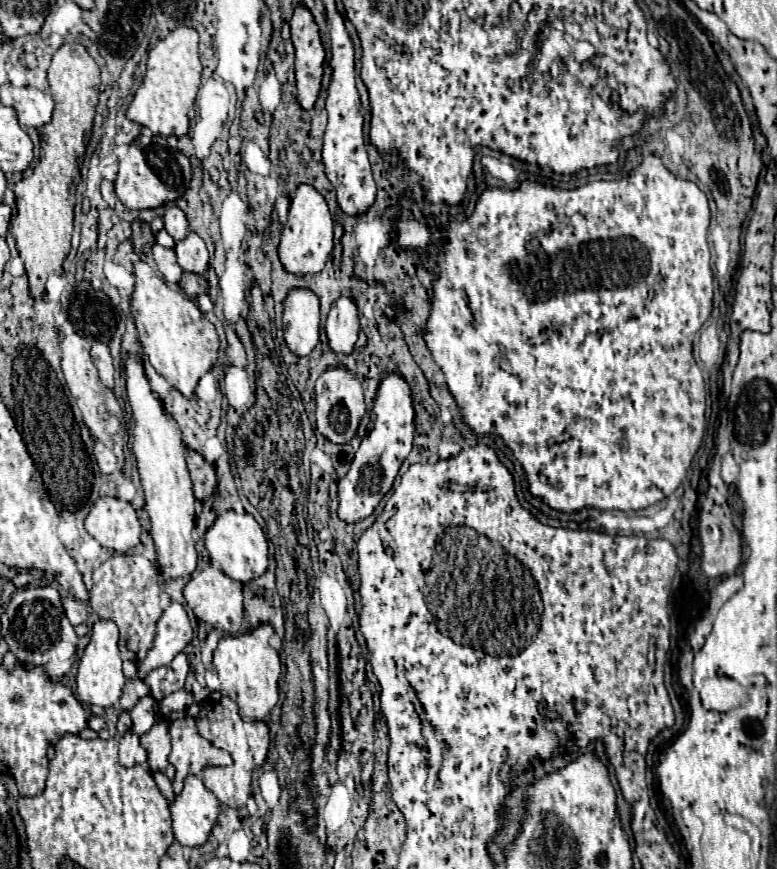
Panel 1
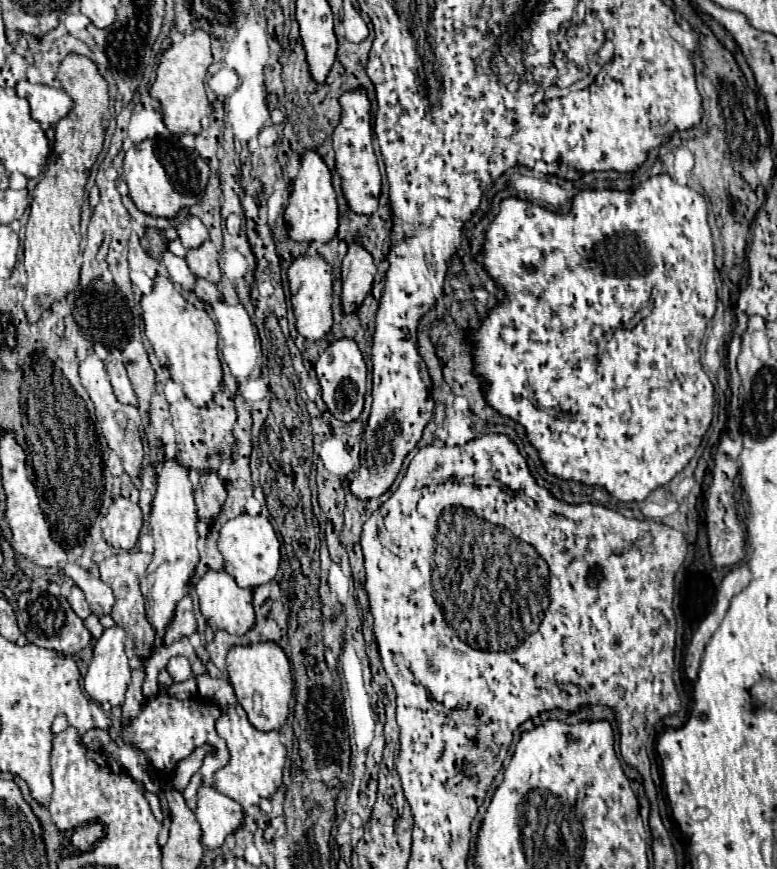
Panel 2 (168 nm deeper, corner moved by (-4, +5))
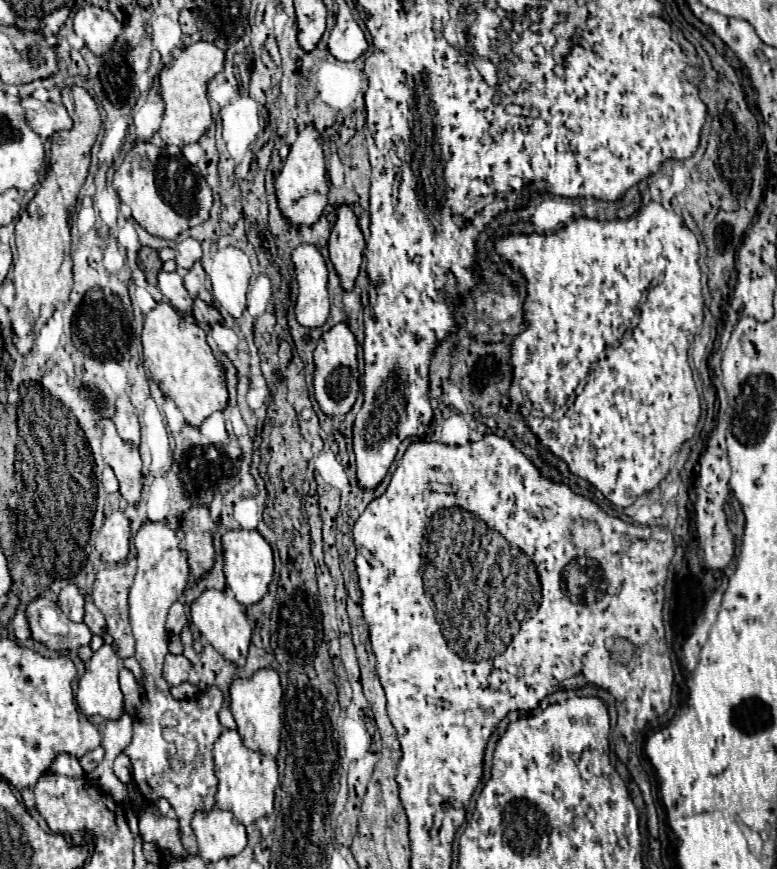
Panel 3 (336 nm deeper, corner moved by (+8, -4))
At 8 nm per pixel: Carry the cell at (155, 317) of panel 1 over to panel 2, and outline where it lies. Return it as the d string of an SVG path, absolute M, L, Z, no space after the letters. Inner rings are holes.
M156 275L152 293L144 295L142 319L146 325L146 337L154 347L160 365L168 367L170 377L184 387L184 395L198 407L204 407L222 383L222 367L218 357L218 333L214 321L204 309L190 305L168 277Z

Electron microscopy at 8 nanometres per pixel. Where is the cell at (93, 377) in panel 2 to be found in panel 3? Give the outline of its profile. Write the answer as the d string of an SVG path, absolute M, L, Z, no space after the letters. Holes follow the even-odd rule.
M100 420L104 430L102 456L106 464L114 470L120 482L120 494L130 506L136 506L142 492L142 460L138 448L128 446L116 432L112 420Z

